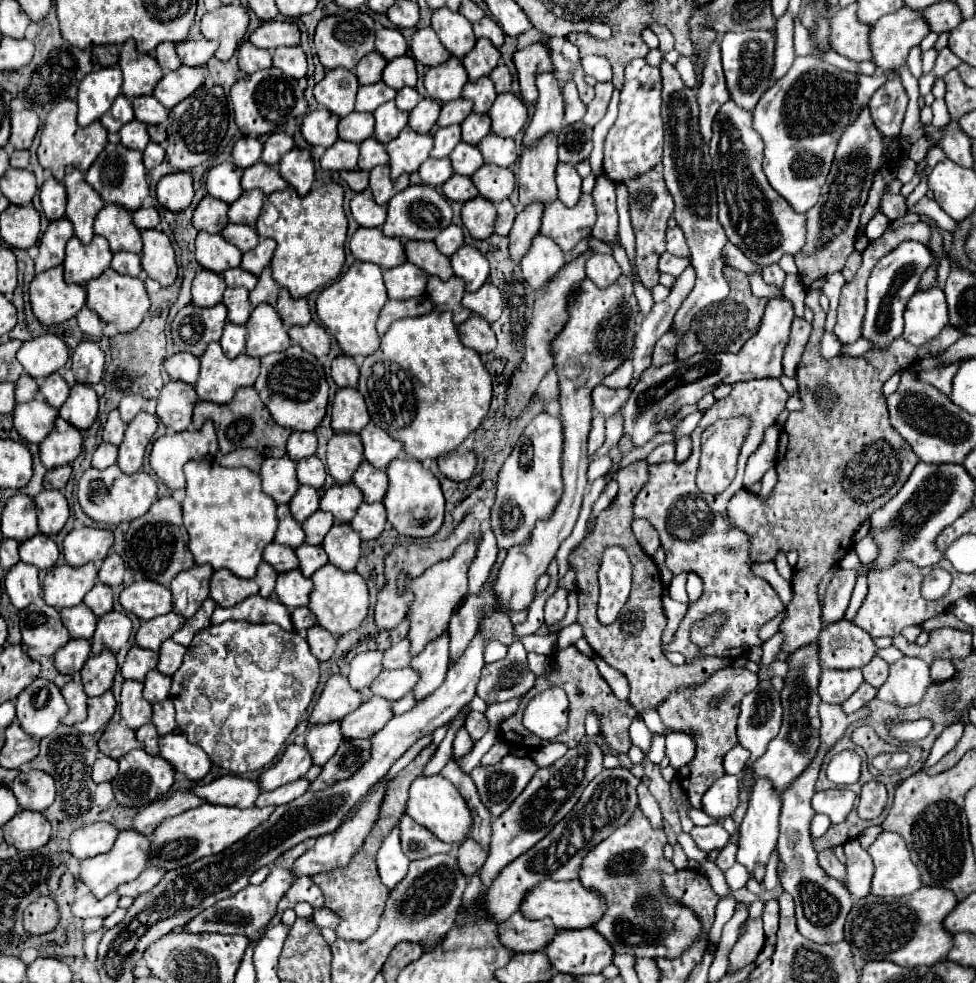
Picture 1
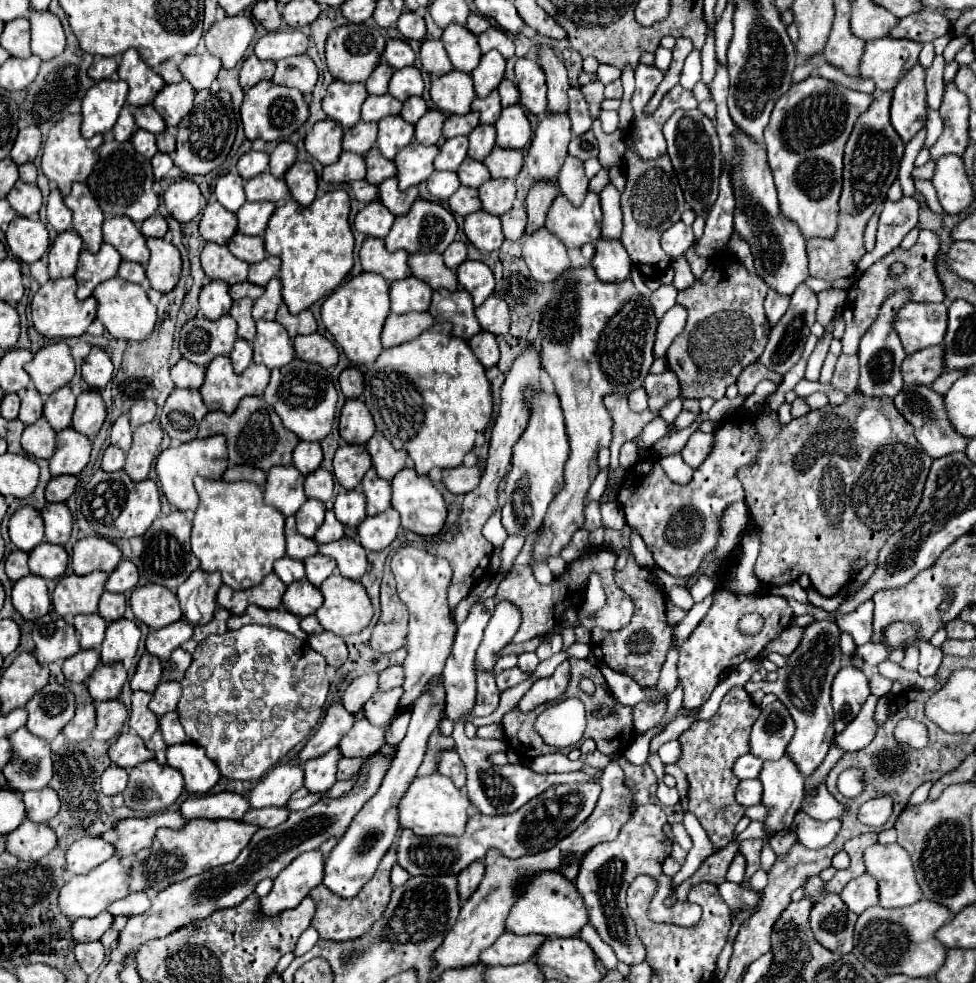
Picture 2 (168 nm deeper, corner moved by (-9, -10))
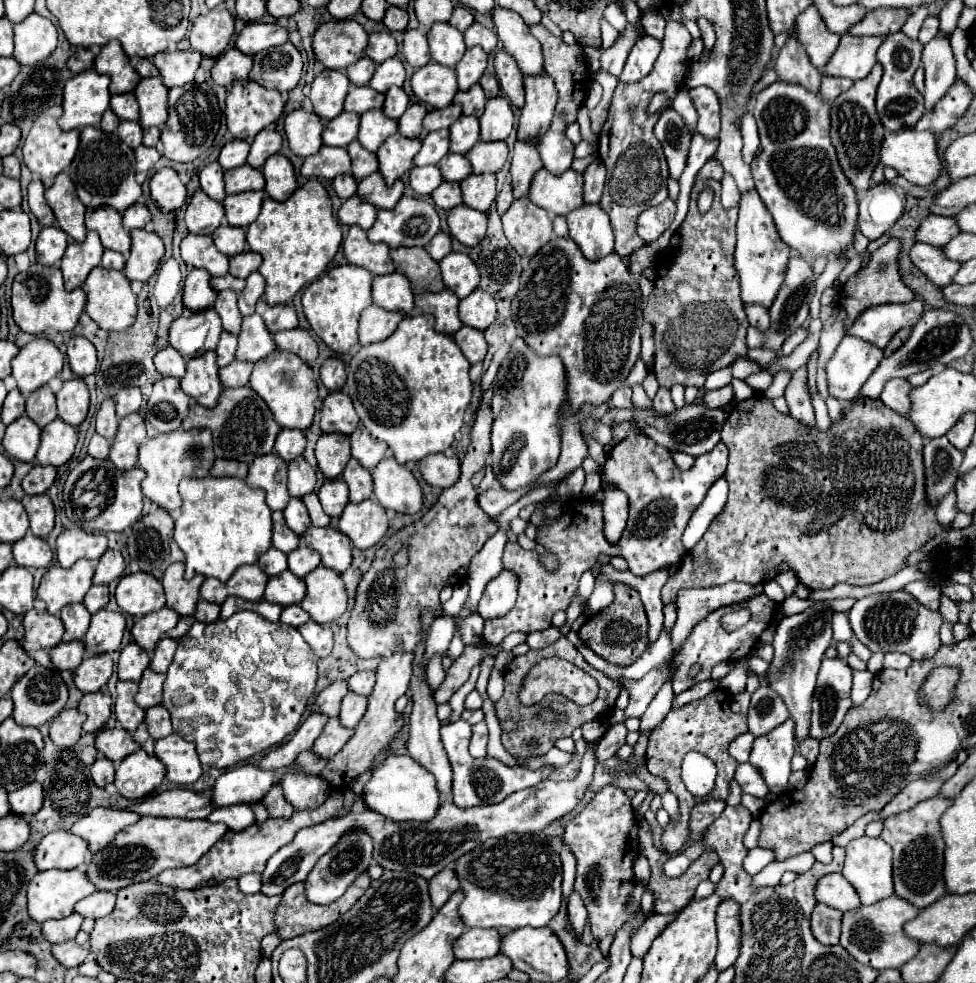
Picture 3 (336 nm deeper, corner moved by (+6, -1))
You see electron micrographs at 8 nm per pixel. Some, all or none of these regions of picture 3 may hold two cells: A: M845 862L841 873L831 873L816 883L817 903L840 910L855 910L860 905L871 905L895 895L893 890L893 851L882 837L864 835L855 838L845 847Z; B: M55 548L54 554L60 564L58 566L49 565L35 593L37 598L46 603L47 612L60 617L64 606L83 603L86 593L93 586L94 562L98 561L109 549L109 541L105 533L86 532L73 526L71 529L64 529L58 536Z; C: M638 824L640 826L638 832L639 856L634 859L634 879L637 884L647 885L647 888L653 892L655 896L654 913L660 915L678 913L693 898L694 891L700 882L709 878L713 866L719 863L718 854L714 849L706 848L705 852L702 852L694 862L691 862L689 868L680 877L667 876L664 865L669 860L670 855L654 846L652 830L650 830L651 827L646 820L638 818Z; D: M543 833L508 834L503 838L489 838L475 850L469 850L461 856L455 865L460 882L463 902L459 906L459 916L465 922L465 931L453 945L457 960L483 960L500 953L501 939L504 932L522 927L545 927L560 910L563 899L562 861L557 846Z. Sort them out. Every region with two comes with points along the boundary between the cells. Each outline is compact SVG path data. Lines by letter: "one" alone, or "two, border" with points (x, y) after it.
A: two, border (841, 872), (855, 890), (861, 904)
B: two, border (93, 562), (80, 558), (69, 567), (58, 565)
C: two, border (639, 853), (647, 859), (650, 868), (647, 884)
D: two, border (466, 928), (474, 926), (495, 927), (503, 932)

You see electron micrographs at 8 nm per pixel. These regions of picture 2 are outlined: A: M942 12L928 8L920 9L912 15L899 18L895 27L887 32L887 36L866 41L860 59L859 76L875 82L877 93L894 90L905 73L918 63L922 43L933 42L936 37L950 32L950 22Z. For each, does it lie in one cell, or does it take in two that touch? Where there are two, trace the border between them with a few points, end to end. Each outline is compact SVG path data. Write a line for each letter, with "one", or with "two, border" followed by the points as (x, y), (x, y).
A: two, border (886, 36), (908, 38), (921, 44)

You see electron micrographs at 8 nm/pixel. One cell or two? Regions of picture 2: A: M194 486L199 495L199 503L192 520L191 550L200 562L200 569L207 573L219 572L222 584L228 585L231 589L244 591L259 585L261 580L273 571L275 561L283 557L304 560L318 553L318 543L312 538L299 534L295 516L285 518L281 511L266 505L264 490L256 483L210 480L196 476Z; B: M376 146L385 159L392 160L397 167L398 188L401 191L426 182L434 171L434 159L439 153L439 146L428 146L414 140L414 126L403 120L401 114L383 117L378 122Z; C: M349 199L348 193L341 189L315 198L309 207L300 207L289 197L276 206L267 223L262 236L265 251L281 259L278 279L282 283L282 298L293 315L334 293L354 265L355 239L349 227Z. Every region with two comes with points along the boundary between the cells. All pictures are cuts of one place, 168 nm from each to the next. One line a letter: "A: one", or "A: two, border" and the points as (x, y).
A: two, border (286, 518), (283, 527), (286, 555)
B: two, border (413, 140), (403, 146), (393, 159)
C: one

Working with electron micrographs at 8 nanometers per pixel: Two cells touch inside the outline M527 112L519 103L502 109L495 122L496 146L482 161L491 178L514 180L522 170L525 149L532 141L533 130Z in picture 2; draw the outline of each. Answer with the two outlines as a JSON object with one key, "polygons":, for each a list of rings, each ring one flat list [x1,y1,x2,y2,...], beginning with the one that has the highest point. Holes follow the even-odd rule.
{"polygons":[[[519,103,502,109,495,122,496,146,525,151,532,141,533,130,527,112]],[[495,146,482,163,487,166,491,178,514,180,521,172,524,160,525,153,522,150,508,150]]]}

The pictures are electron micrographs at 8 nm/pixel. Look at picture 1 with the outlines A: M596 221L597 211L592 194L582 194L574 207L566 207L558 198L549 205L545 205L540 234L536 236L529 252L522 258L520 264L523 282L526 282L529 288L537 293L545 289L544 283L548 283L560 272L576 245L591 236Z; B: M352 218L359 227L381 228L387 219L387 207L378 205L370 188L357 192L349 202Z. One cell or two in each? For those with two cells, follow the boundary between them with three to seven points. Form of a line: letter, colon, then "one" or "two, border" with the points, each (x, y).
A: two, border (540, 234), (548, 236), (567, 257)
B: one

